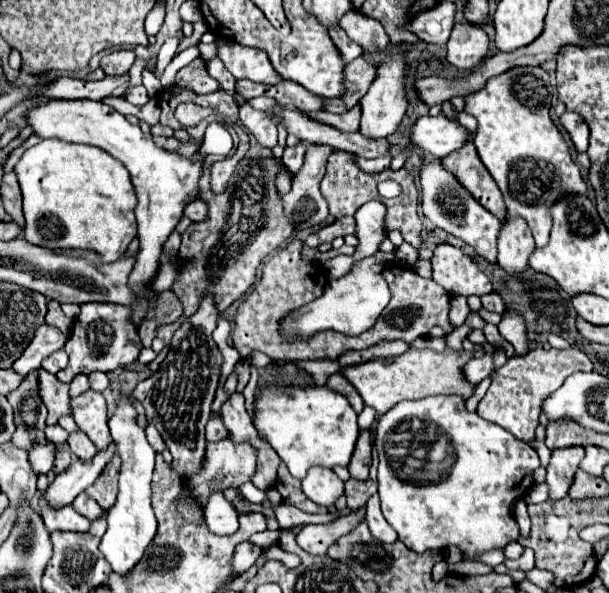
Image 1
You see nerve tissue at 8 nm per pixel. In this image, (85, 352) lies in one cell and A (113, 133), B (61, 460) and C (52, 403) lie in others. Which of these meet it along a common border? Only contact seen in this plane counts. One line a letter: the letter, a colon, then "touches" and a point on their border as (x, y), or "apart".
A: touches (131, 317)
B: apart
C: touches (60, 379)

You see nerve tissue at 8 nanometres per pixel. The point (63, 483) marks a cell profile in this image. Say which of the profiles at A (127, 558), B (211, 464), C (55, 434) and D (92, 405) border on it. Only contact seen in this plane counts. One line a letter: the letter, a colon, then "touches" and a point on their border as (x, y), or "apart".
A: touches (116, 446)
B: apart
C: apart
D: touches (106, 447)

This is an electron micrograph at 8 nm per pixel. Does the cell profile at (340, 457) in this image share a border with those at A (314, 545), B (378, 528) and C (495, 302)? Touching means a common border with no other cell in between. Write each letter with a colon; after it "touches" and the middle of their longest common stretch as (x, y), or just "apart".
A: apart
B: apart
C: apart

